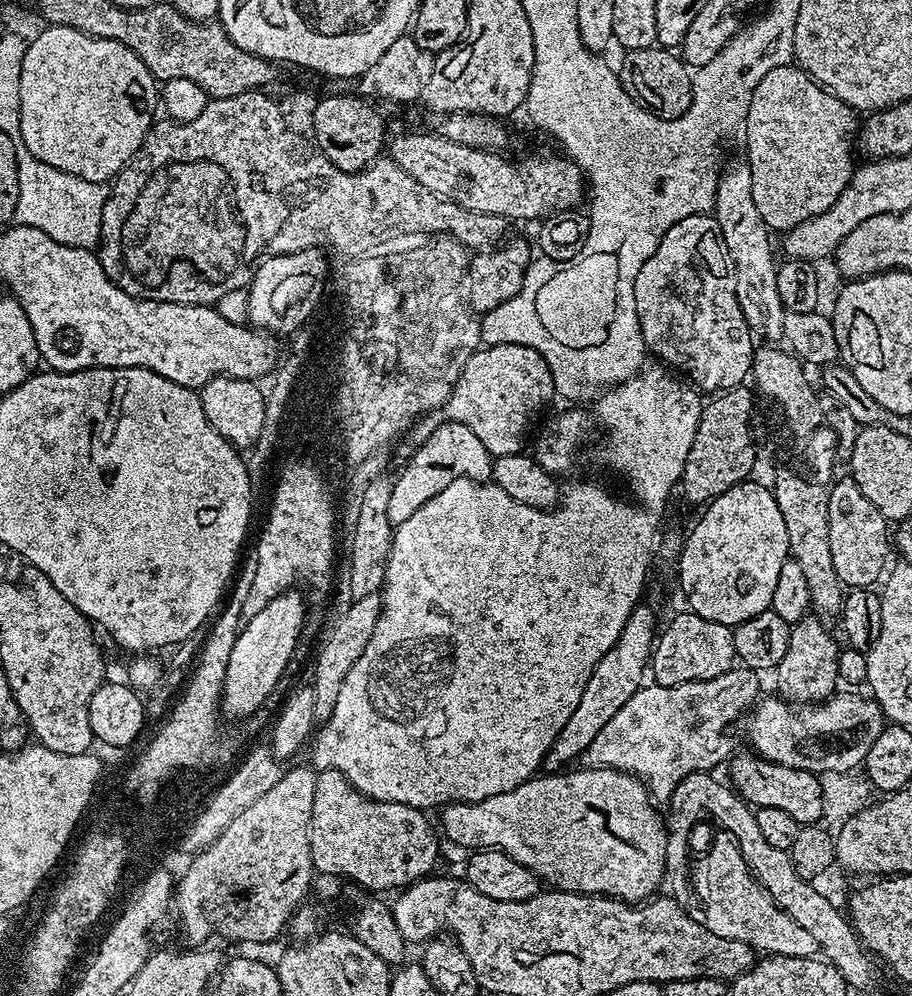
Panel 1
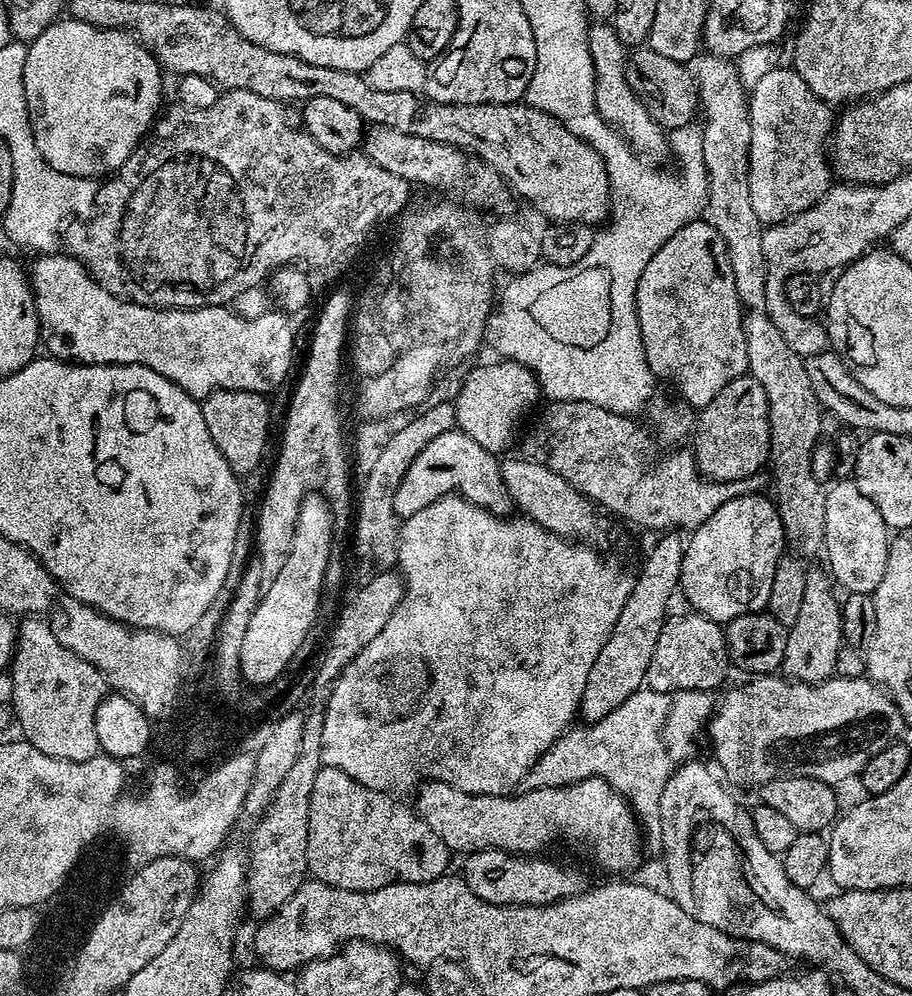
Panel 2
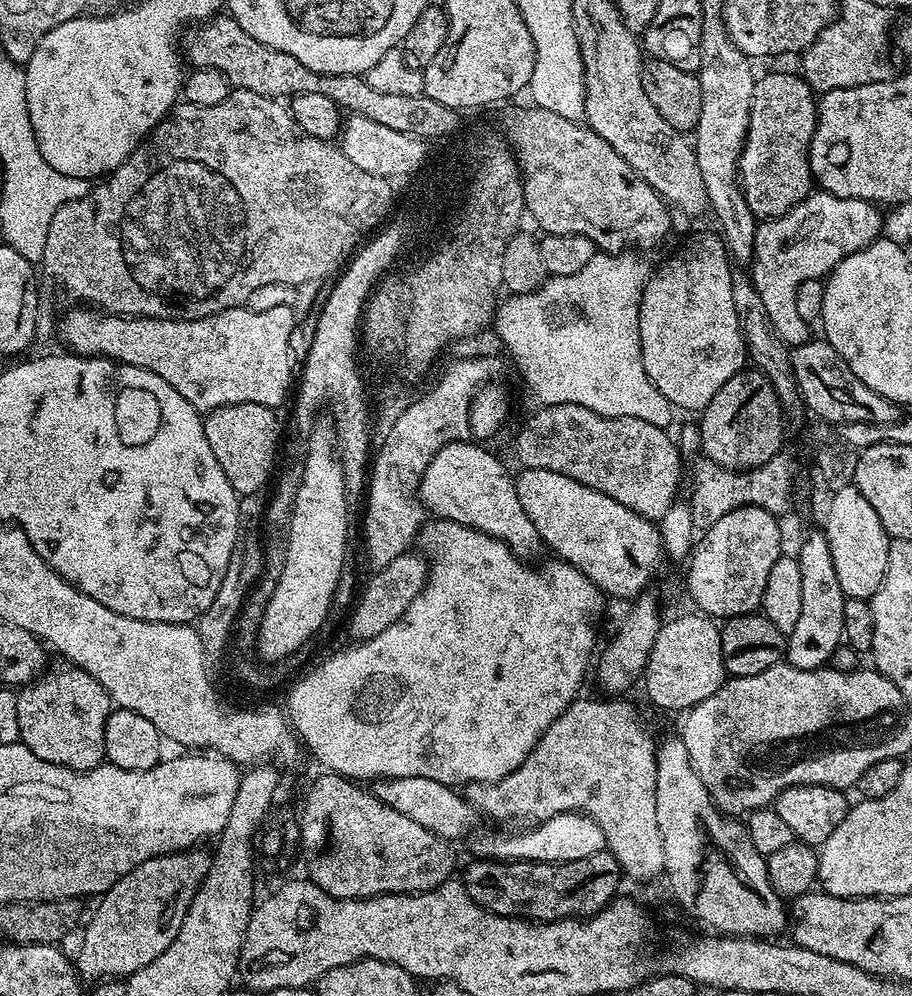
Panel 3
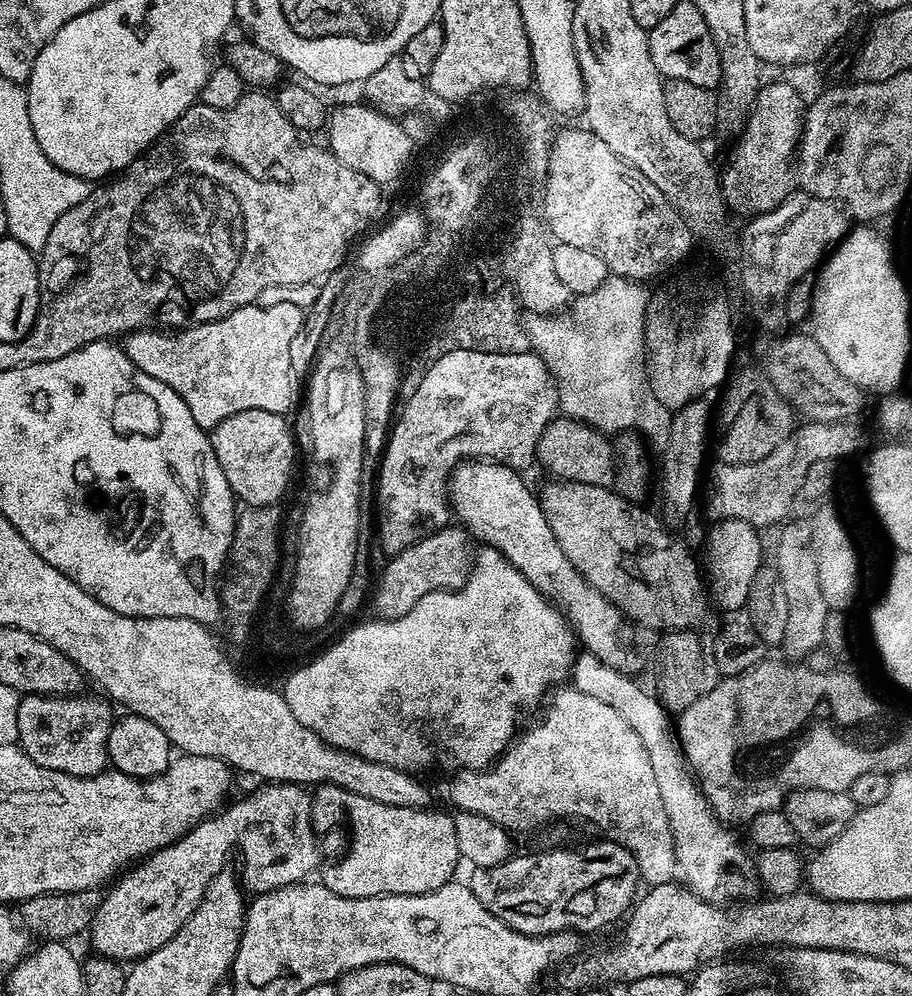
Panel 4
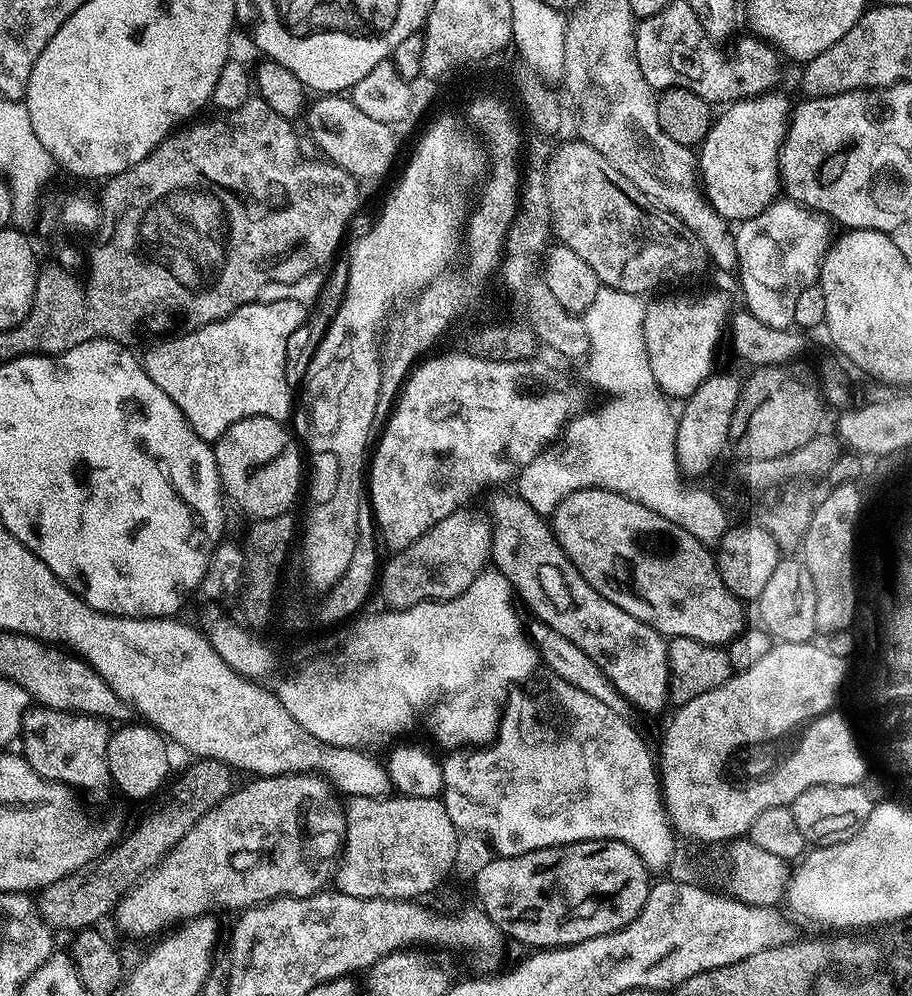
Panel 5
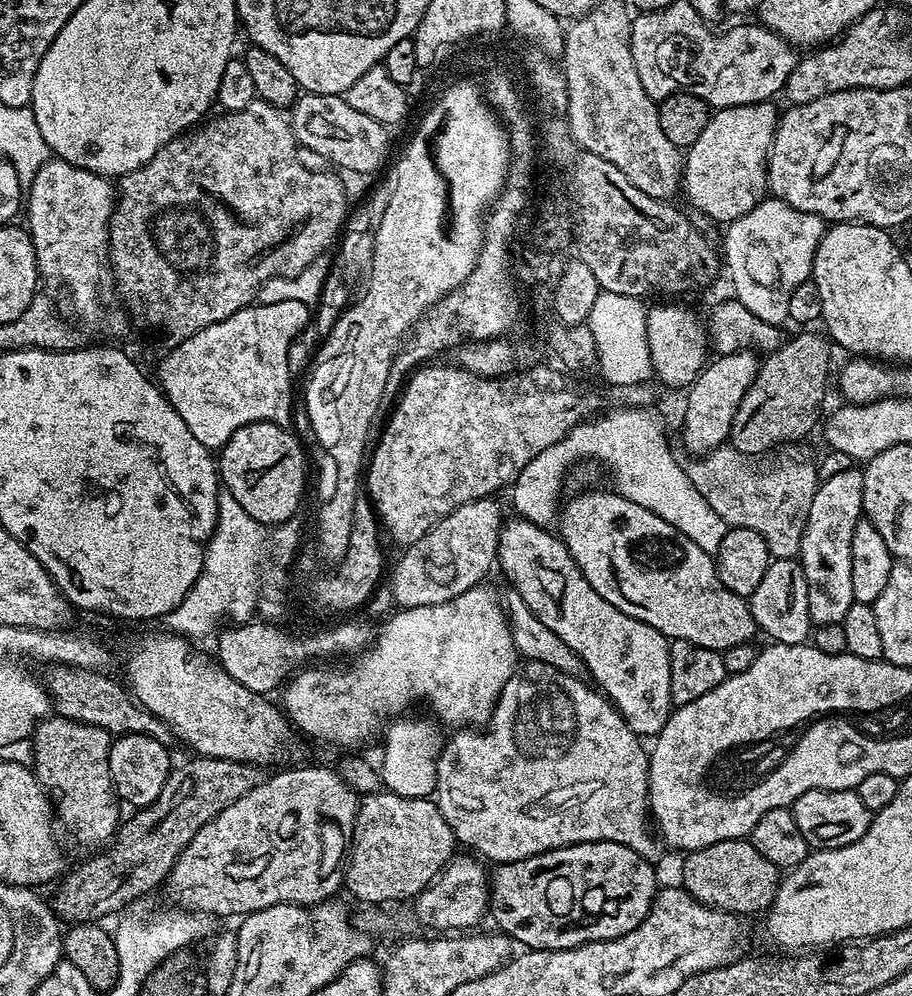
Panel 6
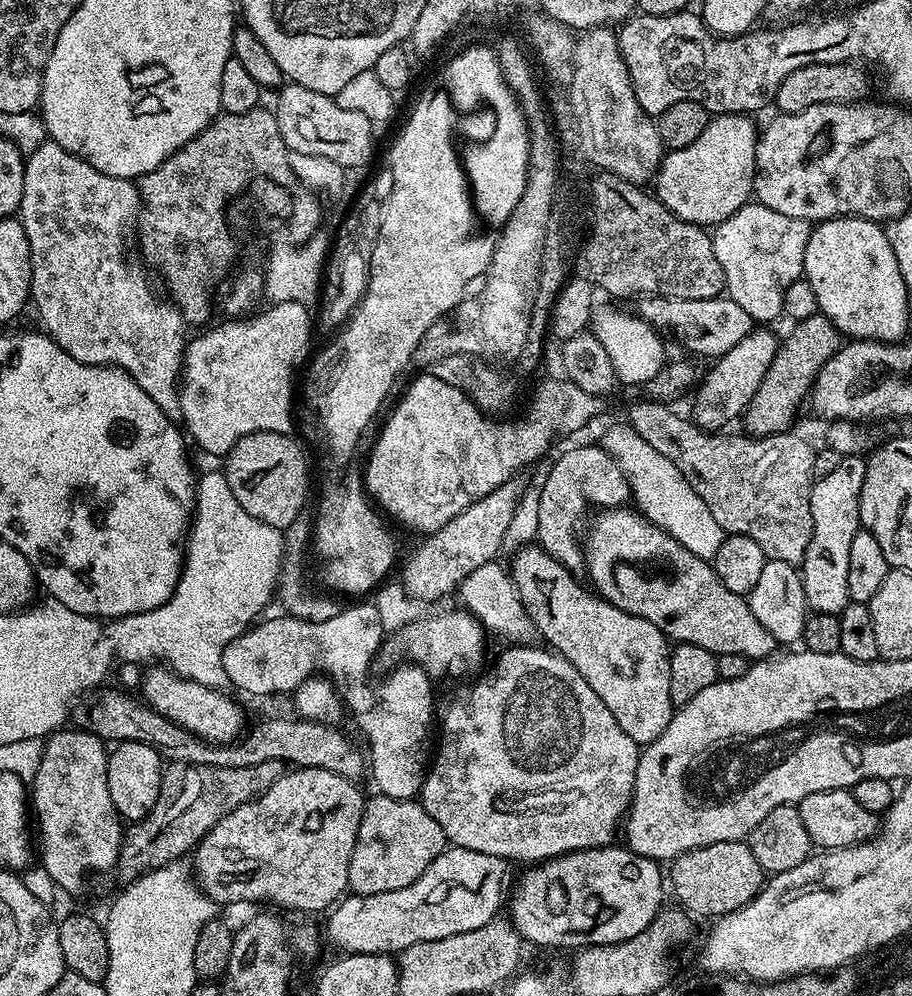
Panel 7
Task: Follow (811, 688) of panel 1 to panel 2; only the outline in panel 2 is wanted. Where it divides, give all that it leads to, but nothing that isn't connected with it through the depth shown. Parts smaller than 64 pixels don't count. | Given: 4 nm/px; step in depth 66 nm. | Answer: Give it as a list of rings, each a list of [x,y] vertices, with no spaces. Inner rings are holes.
[[[806,571],[806,591],[802,594],[802,607],[798,618],[794,618],[792,624],[787,625],[788,637],[786,638],[786,654],[782,665],[782,672],[789,680],[796,680],[799,684],[821,684],[823,680],[833,679],[836,663],[840,660],[840,648],[844,644],[844,631],[840,621],[841,601],[836,600],[832,593],[834,581],[827,571]]]

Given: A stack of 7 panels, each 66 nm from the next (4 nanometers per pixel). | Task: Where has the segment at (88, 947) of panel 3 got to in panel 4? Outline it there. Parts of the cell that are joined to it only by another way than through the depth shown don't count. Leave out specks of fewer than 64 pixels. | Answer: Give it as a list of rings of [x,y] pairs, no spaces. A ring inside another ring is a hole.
[[[279,782],[260,787],[264,788],[200,821],[170,846],[145,856],[124,874],[129,876],[121,875],[103,893],[90,929],[99,955],[135,962],[170,942],[202,902],[210,882],[225,871],[232,848],[240,848],[238,876],[252,894],[305,883],[321,867],[318,837],[312,828],[312,792],[299,784]]]

